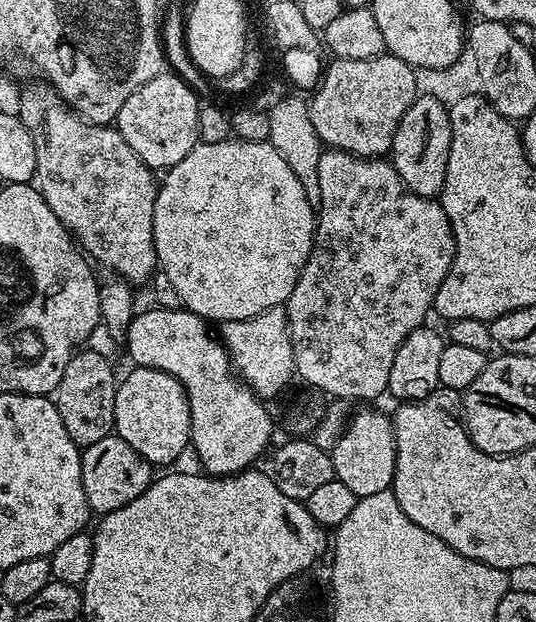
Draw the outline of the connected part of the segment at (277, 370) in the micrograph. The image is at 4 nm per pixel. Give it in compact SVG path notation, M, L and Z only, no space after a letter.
M286 305L274 306L249 320L224 322L218 327L218 337L231 356L236 374L247 383L260 398L275 398L296 377L293 344L289 336Z

